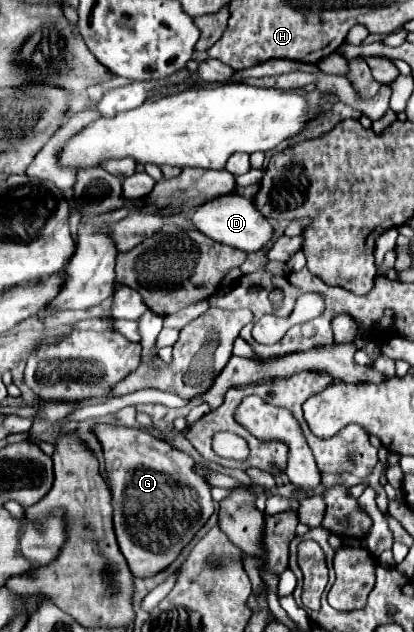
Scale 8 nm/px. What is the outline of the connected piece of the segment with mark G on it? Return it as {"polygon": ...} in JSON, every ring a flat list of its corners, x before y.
{"polygon":[[96,425,94,431,104,447,120,551,136,577,154,577,180,555,212,515,212,485,194,471,196,461,190,455,144,429]]}

